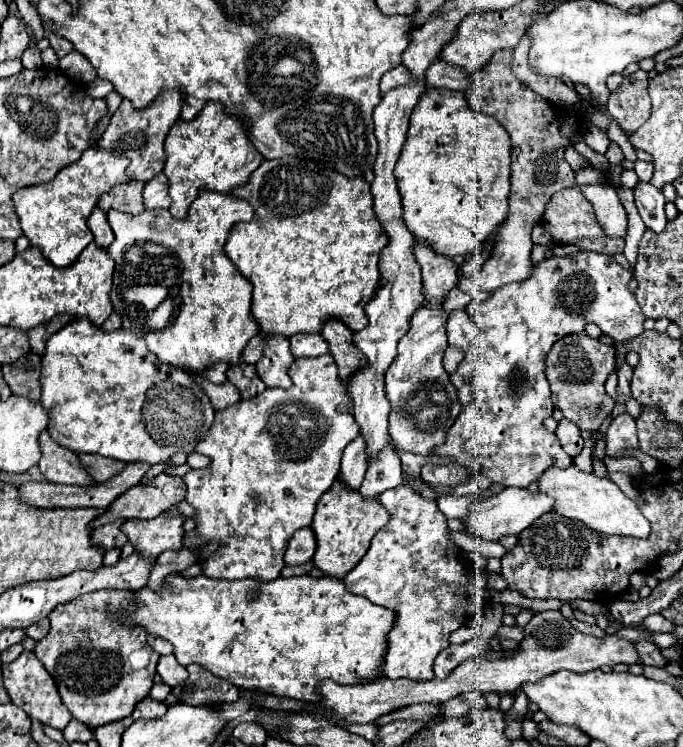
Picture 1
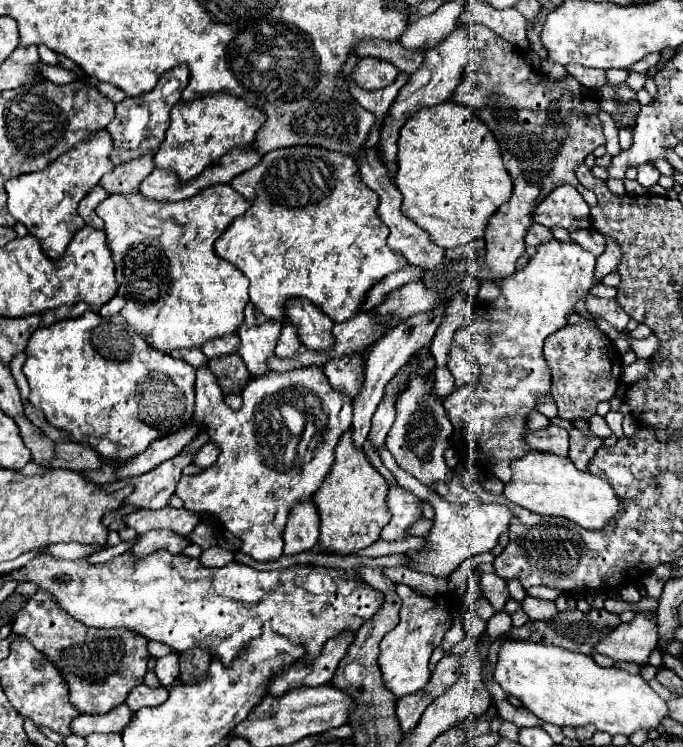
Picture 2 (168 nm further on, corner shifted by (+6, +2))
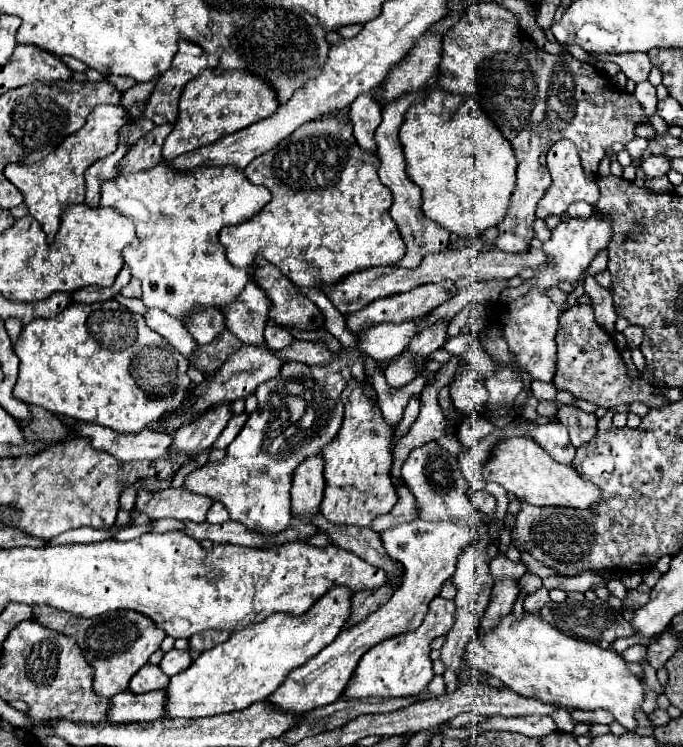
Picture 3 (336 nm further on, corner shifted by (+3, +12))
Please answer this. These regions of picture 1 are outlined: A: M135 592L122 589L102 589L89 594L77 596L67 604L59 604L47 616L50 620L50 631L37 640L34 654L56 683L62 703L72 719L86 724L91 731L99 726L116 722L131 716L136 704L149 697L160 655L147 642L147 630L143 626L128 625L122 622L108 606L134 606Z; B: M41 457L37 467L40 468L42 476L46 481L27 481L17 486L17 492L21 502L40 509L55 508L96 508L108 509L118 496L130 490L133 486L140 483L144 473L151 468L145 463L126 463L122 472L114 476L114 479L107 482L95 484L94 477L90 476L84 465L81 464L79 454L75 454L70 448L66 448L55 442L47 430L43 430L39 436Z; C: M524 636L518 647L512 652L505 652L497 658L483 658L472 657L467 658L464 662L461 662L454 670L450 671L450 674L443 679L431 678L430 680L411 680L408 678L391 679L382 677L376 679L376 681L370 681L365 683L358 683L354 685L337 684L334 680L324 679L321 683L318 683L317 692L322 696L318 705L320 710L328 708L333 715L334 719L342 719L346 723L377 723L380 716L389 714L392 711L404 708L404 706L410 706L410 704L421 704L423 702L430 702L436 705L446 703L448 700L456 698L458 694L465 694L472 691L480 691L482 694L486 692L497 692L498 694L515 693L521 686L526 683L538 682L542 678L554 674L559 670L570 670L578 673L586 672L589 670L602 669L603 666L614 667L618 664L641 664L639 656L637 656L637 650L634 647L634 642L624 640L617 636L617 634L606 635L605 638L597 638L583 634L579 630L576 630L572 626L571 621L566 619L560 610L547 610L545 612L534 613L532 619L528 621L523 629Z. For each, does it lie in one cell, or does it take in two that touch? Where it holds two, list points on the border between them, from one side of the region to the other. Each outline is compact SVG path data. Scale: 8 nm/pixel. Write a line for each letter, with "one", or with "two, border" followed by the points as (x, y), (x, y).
A: one
B: two, border (46, 481), (74, 484), (82, 487), (95, 485)
C: one

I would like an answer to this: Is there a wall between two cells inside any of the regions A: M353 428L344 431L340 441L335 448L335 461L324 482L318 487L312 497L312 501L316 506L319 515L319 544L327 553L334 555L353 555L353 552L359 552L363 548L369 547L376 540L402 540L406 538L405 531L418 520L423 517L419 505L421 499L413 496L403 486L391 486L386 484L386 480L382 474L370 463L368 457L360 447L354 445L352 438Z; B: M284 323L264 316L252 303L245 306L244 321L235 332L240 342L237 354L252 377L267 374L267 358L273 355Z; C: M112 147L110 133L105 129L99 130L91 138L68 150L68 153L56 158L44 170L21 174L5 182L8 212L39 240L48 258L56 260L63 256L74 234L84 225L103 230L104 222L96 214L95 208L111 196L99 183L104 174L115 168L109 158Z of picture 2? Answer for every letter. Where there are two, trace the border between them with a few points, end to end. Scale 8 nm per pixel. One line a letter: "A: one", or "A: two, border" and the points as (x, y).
A: two, border (389, 487), (386, 494), (386, 505), (391, 517), (379, 533), (380, 538)
B: one
C: two, border (98, 185), (94, 185), (81, 198), (76, 208), (77, 213), (85, 224)

